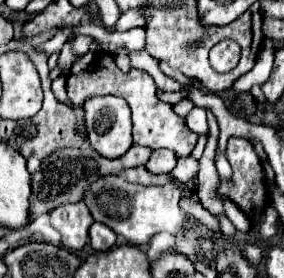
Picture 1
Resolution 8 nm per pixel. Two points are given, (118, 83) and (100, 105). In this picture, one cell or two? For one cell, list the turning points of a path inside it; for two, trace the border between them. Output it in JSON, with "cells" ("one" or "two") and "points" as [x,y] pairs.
{"cells":"two","points":[[82,107],[83,102],[85,100],[88,100],[89,98],[95,96],[113,95],[120,96],[122,99],[125,99],[131,111],[133,144]]}

